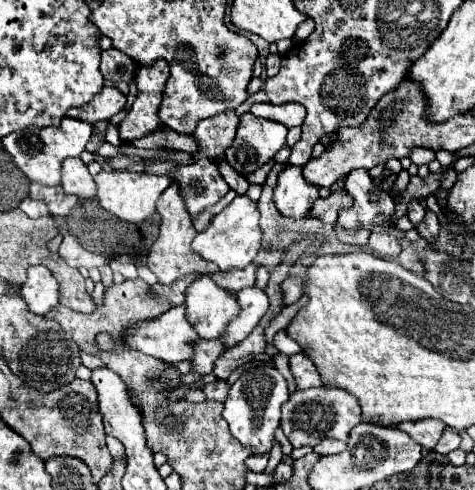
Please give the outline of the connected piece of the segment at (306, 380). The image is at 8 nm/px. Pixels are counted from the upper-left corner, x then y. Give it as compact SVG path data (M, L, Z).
M300 354L290 356L290 372L294 376L294 382L296 382L298 390L306 390L306 388L314 388L314 386L322 384L316 366L304 354L302 356Z

